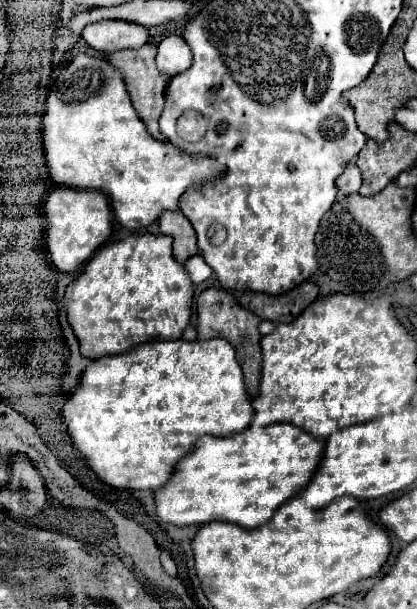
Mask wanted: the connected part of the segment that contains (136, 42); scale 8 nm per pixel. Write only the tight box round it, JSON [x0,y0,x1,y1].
[82,19,148,53]

